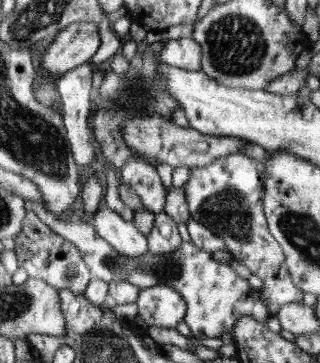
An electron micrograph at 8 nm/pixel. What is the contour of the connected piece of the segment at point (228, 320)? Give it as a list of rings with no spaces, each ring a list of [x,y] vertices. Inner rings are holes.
[[[25,200],[26,210],[35,211],[47,226],[71,242],[85,261],[90,274],[107,284],[111,281],[127,281],[140,289],[157,285],[174,288],[185,299],[187,308],[184,321],[198,339],[220,338],[225,332],[232,332],[234,324],[242,316],[252,316],[255,320],[265,321],[271,316],[259,298],[259,291],[249,285],[247,279],[237,275],[229,264],[217,263],[212,253],[201,250],[193,242],[181,242],[181,246],[171,253],[151,254],[147,251],[141,256],[129,258],[121,256],[103,238],[100,238],[92,224],[85,221],[65,221],[55,218],[43,205]]]

